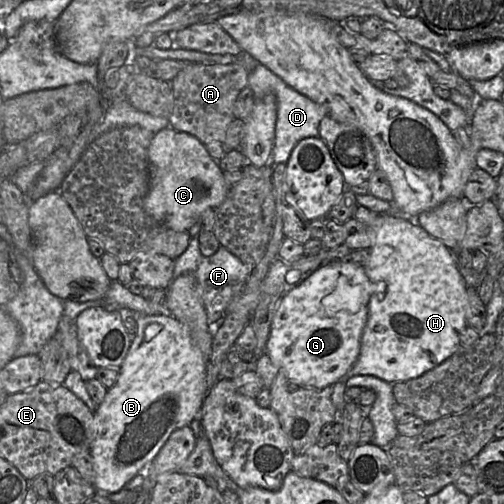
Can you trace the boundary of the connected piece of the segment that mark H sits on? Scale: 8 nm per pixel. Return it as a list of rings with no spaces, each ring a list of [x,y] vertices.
[[[360,204],[354,214],[354,218],[371,226],[375,231],[375,242],[373,246],[369,248],[369,260],[367,265],[364,267],[367,276],[374,283],[374,292],[368,305],[368,317],[361,336],[359,357],[350,370],[344,376],[342,376],[340,381],[332,386],[331,400],[337,412],[341,412],[345,405],[345,390],[347,389],[346,382],[349,378],[357,375],[372,375],[384,380],[387,383],[394,384],[420,377],[424,373],[443,363],[458,350],[458,348],[461,346],[462,332],[467,326],[466,311],[468,302],[468,286],[460,273],[460,265],[457,265],[457,254],[454,253],[454,250],[449,249],[440,240],[432,237],[414,219],[406,220],[389,213],[374,212],[364,206],[361,206]]]

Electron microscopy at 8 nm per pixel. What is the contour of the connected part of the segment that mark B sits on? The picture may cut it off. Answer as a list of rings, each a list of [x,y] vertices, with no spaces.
[[[135,313],[135,321],[137,330],[133,336],[128,353],[118,369],[118,378],[115,384],[108,389],[107,394],[102,403],[97,407],[94,413],[94,421],[92,423],[92,441],[90,453],[93,459],[93,468],[95,471],[95,479],[93,486],[99,494],[116,493],[123,489],[125,485],[132,480],[137,474],[143,472],[149,463],[153,461],[160,449],[163,447],[169,436],[178,428],[189,426],[194,418],[199,417],[200,410],[207,394],[207,365],[201,351],[193,343],[188,328],[181,321],[171,314],[154,314],[146,315]]]

